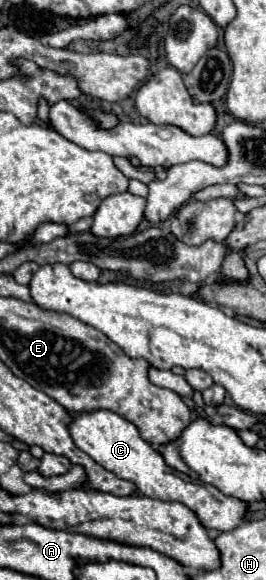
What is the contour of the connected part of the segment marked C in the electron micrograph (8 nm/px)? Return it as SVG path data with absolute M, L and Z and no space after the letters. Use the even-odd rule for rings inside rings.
M97 409L97 411L85 411L85 413L71 413L71 417L73 421L69 423L69 433L75 445L81 451L85 451L93 461L97 461L103 469L115 473L121 479L135 483L139 493L143 493L145 497L183 503L197 515L201 525L207 529L231 531L233 527L241 523L247 511L247 505L241 499L227 497L213 485L201 483L197 479L191 479L167 467L165 461L161 459L161 453L155 447L151 447L147 441L143 441L139 437L137 427L129 423L127 419L123 419L121 415L107 409Z

